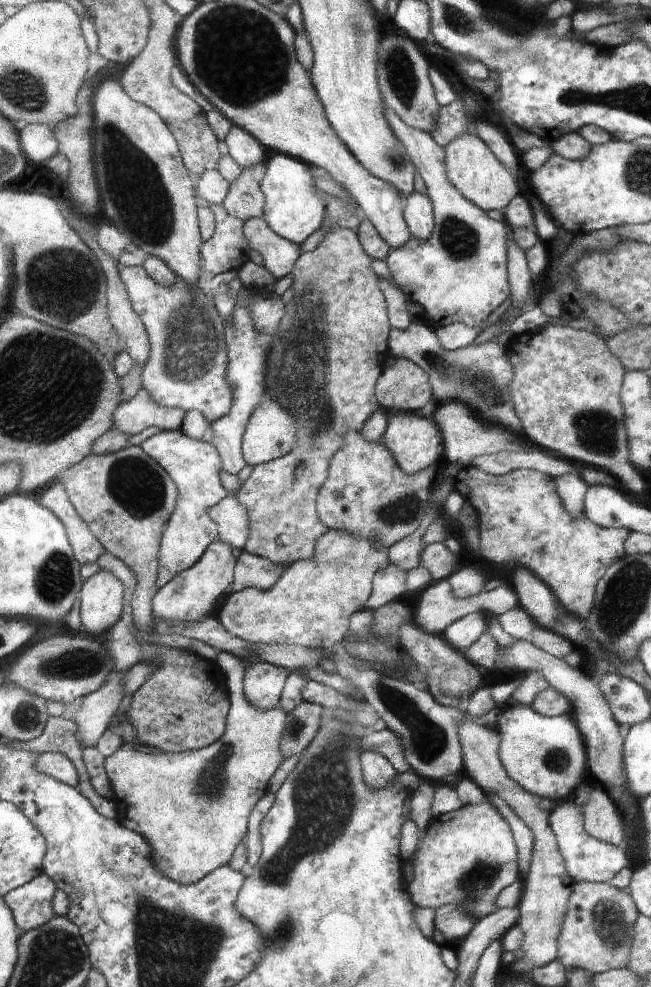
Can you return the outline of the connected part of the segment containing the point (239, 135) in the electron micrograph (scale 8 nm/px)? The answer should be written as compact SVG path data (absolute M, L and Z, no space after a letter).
M233 125L225 138L229 146L229 152L234 160L241 166L242 170L262 163L264 150L260 143L243 128Z

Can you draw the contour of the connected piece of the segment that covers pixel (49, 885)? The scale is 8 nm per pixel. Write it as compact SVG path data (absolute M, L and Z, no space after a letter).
M43 872L32 883L5 896L23 934L48 924L58 915L54 904L58 889L58 883Z

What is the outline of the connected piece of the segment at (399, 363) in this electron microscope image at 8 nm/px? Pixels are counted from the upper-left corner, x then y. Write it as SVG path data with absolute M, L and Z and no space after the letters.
M395 358L394 366L386 367L383 375L377 380L377 399L388 412L420 412L433 406L433 390L425 370L408 359Z

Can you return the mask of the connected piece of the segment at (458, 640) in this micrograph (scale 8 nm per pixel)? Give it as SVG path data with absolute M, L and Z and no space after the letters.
M473 612L454 621L445 628L444 640L464 653L473 642L476 642L488 630L489 620L486 614L488 612Z

